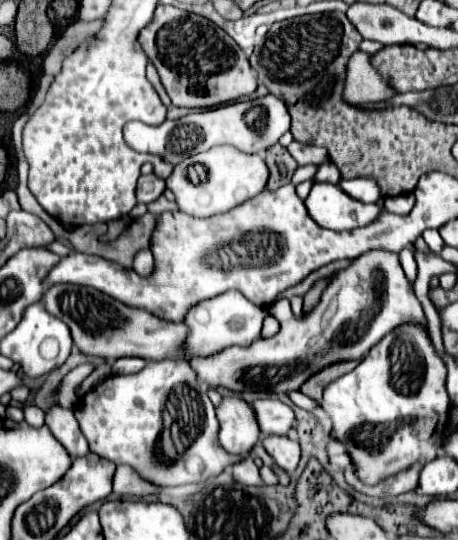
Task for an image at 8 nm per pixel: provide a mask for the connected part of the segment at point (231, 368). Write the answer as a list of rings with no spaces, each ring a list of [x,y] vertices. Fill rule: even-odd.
[[[385,250],[365,252],[351,260],[347,268],[337,270],[309,314],[295,316],[285,300],[275,302],[271,312],[281,324],[275,336],[257,338],[245,348],[231,346],[207,358],[193,358],[191,366],[197,378],[205,380],[211,388],[223,386],[233,392],[291,392],[299,390],[307,378],[329,366],[329,362],[359,360],[401,322],[417,320],[427,326],[423,308],[399,264],[399,256]]]

